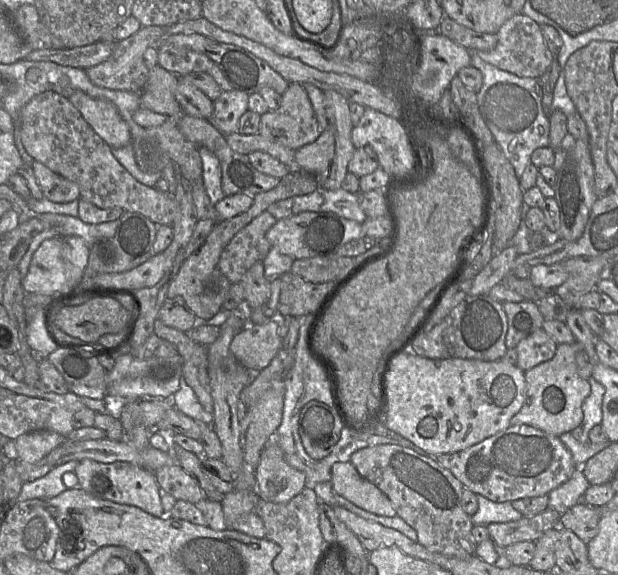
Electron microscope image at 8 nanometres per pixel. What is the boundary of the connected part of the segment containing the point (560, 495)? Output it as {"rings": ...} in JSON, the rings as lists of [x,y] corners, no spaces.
{"rings":[[[577,467],[566,482],[548,494],[547,509],[563,514],[577,503],[584,503],[584,494],[589,486],[581,467]]]}

